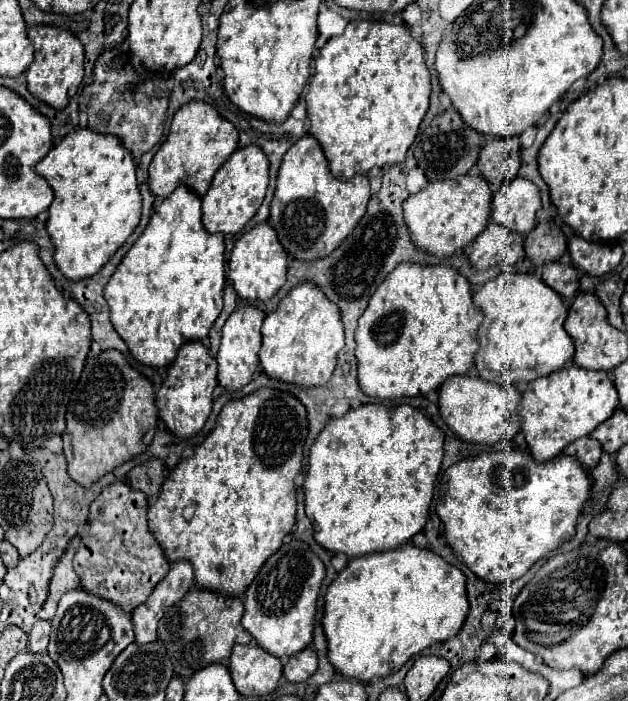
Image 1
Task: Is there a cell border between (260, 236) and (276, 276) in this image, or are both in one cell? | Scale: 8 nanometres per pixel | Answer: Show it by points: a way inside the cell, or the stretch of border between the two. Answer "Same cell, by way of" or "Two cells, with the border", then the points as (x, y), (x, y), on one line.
Same cell, by way of (250, 260)

